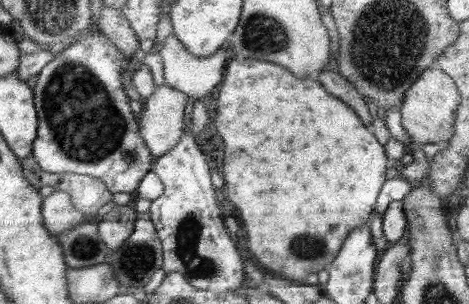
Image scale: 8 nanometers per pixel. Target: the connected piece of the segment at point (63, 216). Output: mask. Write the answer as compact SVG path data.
M54 191L42 198L44 226L53 234L61 234L73 229L83 221L80 212L71 201L68 193Z

